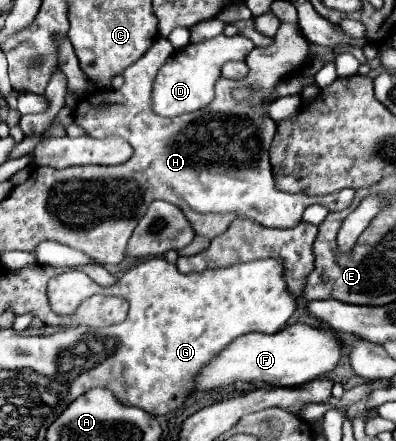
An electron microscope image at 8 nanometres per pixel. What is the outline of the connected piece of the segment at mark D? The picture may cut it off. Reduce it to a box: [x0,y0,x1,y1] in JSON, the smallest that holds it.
[154,36,252,116]

